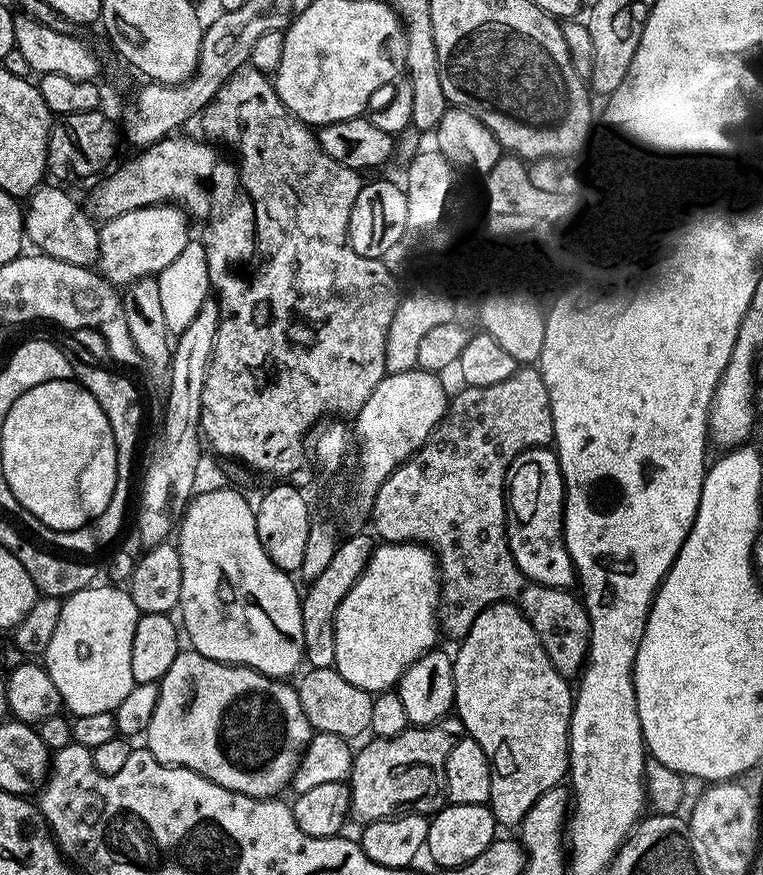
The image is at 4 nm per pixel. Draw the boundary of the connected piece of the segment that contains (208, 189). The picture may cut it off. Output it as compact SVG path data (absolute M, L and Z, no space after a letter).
M170 135L148 145L129 164L122 165L110 176L105 175L105 180L92 192L91 215L103 222L151 204L182 206L192 218L210 215L216 204L222 203L235 188L237 190L237 165L233 161L231 164L228 160L219 160L211 143L180 135Z

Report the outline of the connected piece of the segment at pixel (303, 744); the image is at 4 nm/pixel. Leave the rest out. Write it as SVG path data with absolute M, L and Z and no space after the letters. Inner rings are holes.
M191 650L180 651L174 658L170 670L166 670L166 674L158 683L160 685L158 702L154 706L154 718L150 718L150 726L146 733L146 739L148 739L146 747L149 752L154 754L158 763L168 764L171 768L189 768L199 776L205 776L210 782L214 782L226 790L234 790L238 794L246 794L263 800L279 797L283 793L280 791L291 785L292 776L296 773L296 768L299 766L301 758L304 757L304 752L308 749L308 744L314 735L314 730L300 705L296 688L293 685L288 685L291 683L275 676L267 676L253 668L247 668L244 664L223 664Z

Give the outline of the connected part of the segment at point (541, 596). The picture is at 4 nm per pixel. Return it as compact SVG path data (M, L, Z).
M531 582L525 583L523 586L525 588L521 590L520 600L518 599L520 611L524 613L530 626L534 626L534 634L538 634L550 662L565 678L575 677L583 669L588 658L588 612L584 609L581 597L579 595L571 596L573 593L563 588L547 588Z

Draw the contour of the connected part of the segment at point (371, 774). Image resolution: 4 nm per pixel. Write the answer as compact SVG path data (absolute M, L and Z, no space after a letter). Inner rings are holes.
M445 718L440 721L438 726L410 726L402 734L398 734L392 740L382 740L379 738L373 739L373 744L368 744L364 749L357 751L352 758L352 774L348 777L346 783L350 789L350 804L349 809L353 817L357 816L360 822L367 822L369 820L388 820L391 816L399 816L401 814L420 814L435 802L439 796L442 796L442 785L444 783L444 767L446 766L446 758L450 754L450 750L456 745L458 733L455 732L458 728L457 721L452 718Z

